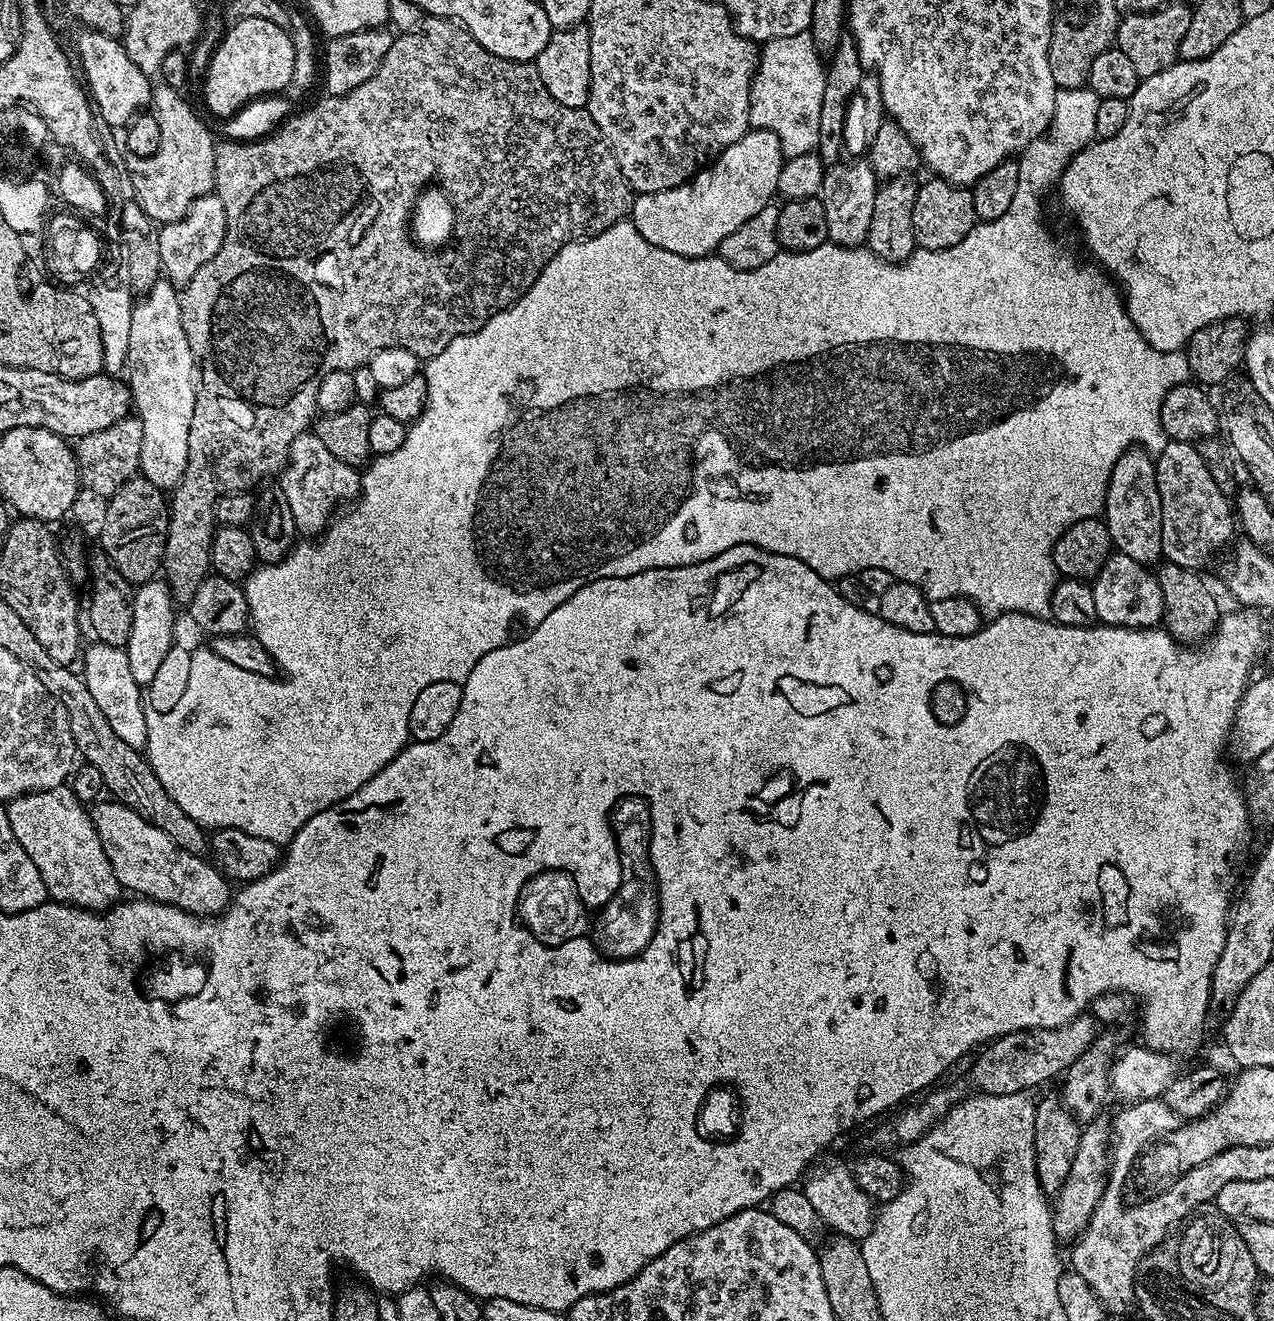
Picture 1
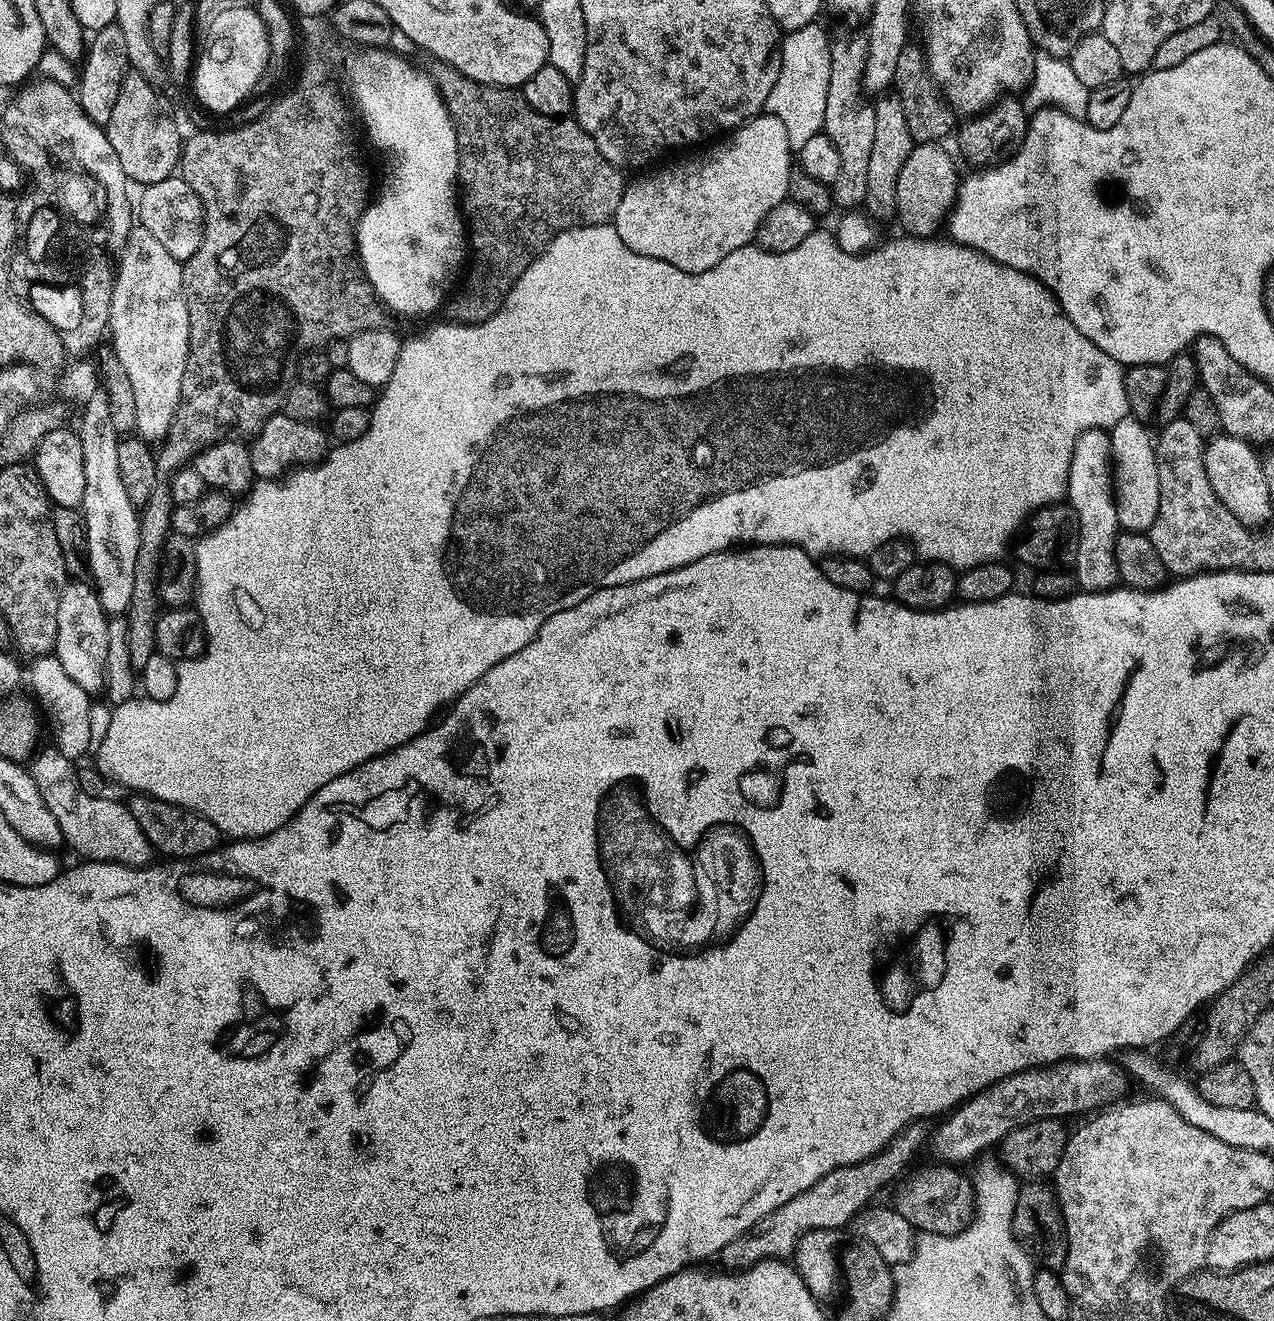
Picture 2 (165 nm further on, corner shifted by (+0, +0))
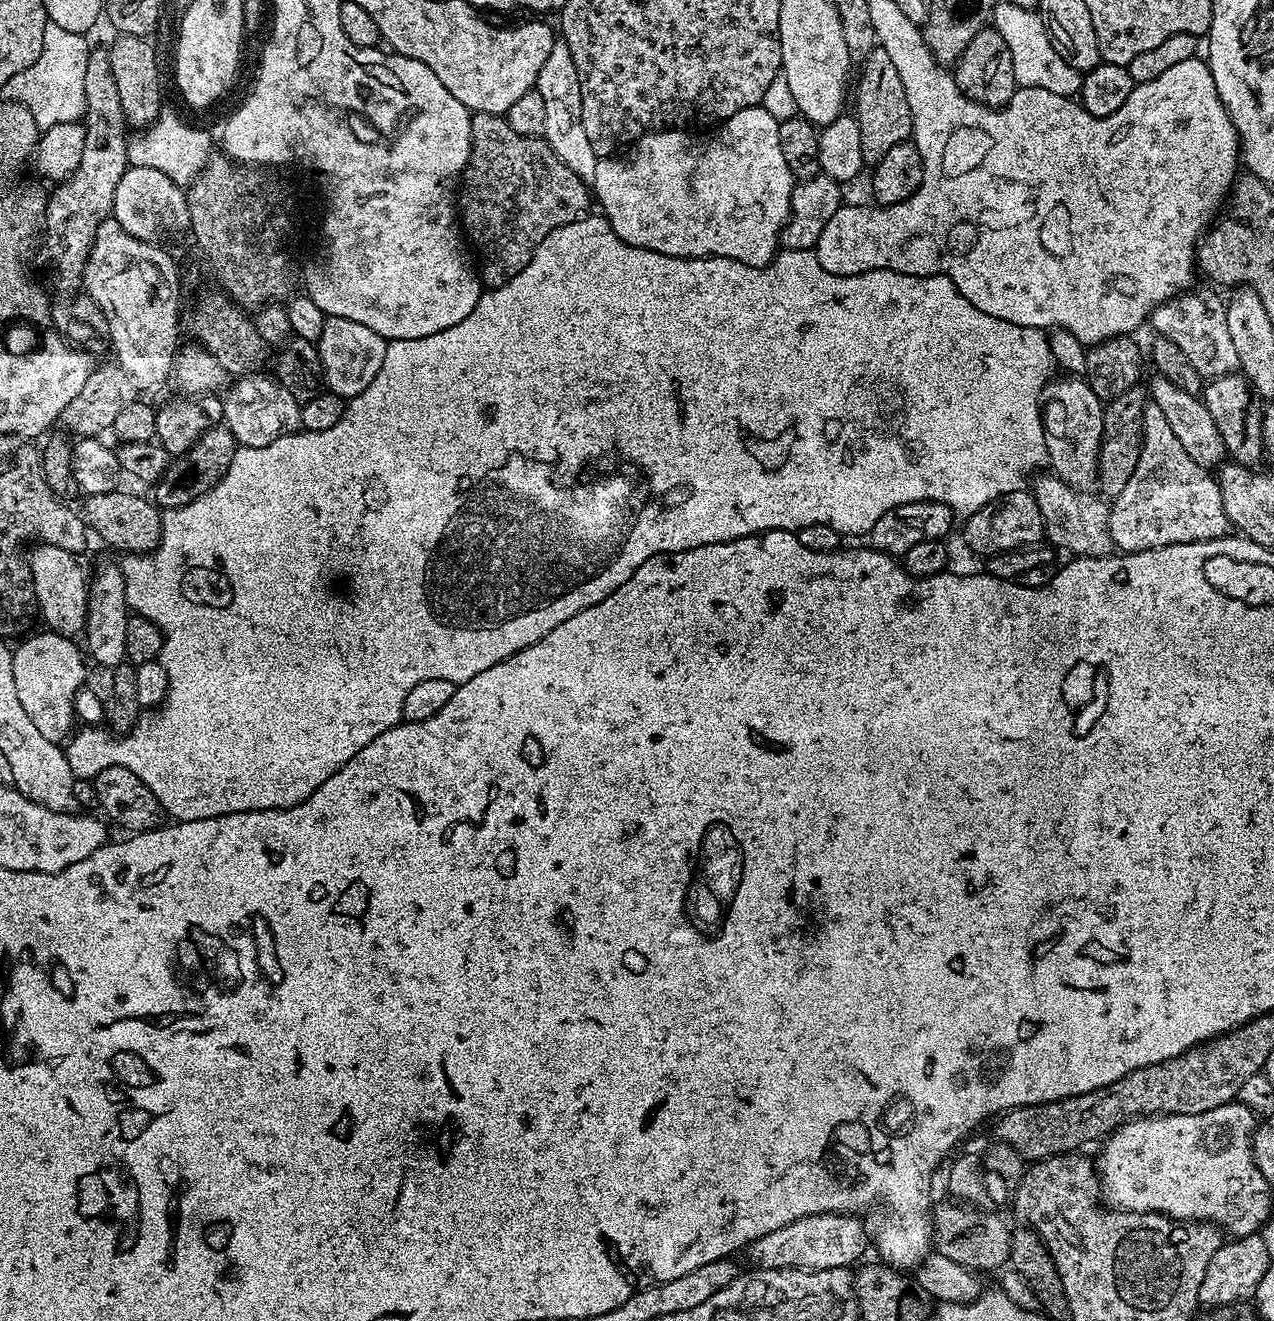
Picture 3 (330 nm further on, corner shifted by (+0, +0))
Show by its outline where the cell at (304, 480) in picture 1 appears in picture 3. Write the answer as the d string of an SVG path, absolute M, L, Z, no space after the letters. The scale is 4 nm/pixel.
M259 374L233 379L223 393L224 424L234 434L239 447L270 446L278 438L301 431L301 405L294 394L277 384L275 379L268 377L267 380L266 377L267 375Z

